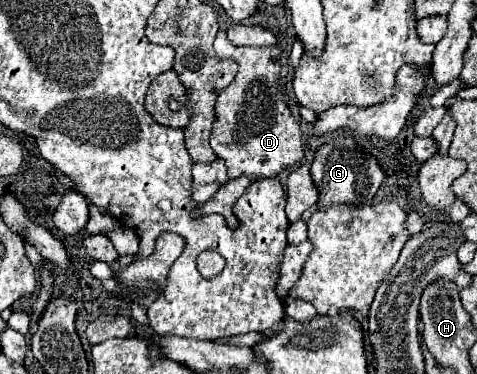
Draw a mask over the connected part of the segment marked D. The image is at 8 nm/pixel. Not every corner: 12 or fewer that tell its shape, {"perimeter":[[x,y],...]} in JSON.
{"perimeter":[[236,47],[210,147],[230,179],[304,157],[278,85],[278,47]]}

